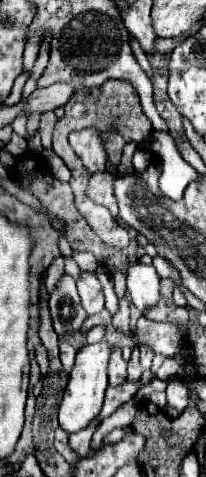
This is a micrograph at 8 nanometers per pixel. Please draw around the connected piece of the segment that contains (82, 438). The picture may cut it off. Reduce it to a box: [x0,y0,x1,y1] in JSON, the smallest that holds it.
[70,422,96,456]

